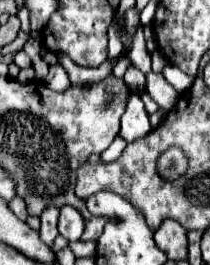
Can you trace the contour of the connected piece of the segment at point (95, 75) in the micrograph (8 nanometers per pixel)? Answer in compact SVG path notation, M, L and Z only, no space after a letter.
M123 50L115 60L111 60L111 58L107 58L101 66L97 66L97 68L85 68L85 66L77 66L75 62L71 62L65 54L57 54L57 58L59 58L59 64L65 68L65 72L69 74L69 80L71 80L71 84L73 86L79 86L79 88L85 88L85 86L91 86L91 84L97 84L97 82L101 82L105 76L109 76L111 74L111 70L113 70L113 66L119 62L119 58L121 56L125 56L127 52Z

